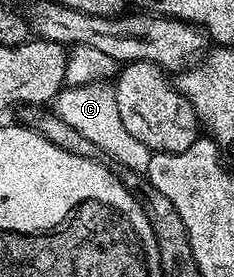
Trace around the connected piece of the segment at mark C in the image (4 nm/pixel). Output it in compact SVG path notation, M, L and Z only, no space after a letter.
M104 81L85 86L65 87L55 98L55 112L67 125L77 130L77 133L92 141L93 145L97 145L104 156L107 154L113 160L123 163L122 166L128 171L147 171L153 153L122 124L112 84Z

